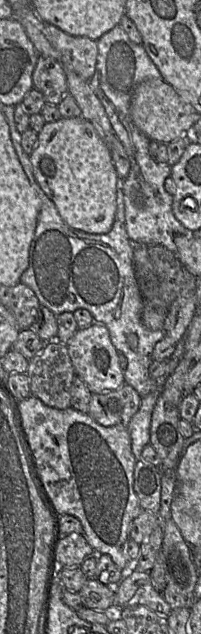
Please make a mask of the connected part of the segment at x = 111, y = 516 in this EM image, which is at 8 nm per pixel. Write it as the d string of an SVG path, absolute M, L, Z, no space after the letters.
M29 396L19 402L20 416L32 450L38 477L55 512L61 516L75 516L82 524L83 535L95 552L107 554L119 569L129 562L123 556L123 544L129 539L130 524L144 510L134 491L136 459L132 453L131 438L123 426L105 427L88 413L72 407L61 410L45 405L40 399Z

